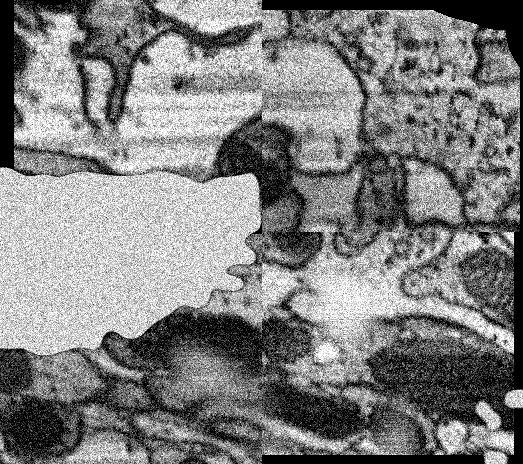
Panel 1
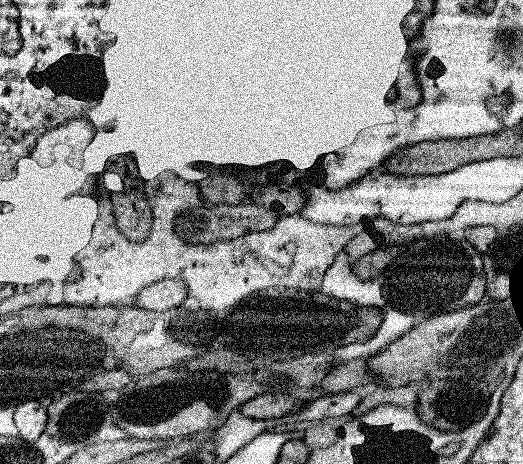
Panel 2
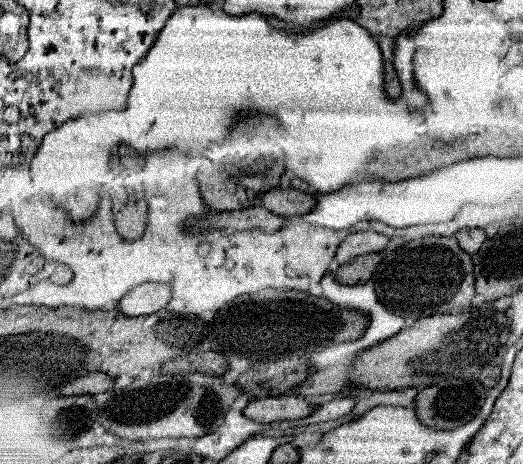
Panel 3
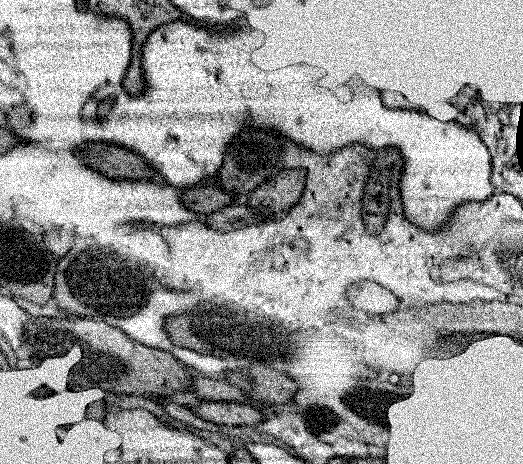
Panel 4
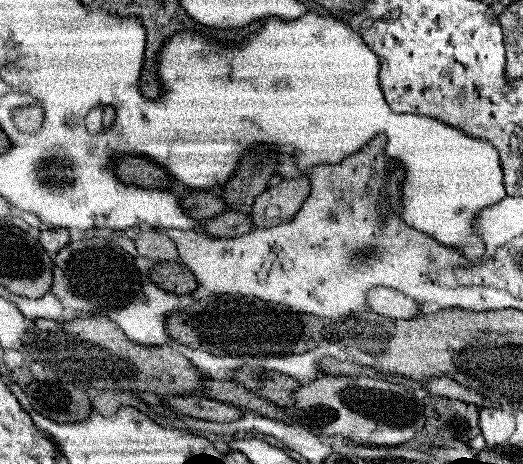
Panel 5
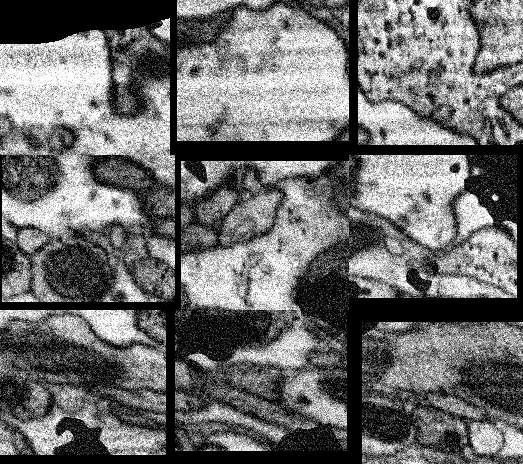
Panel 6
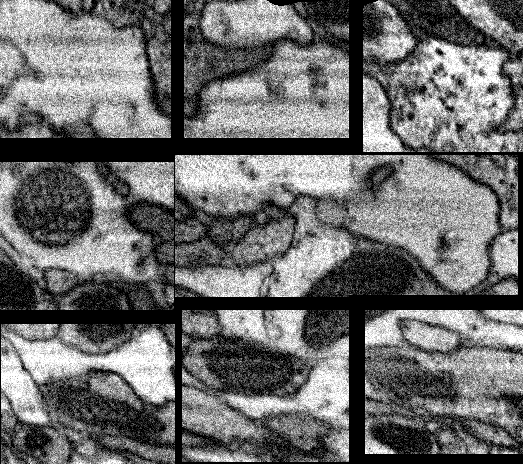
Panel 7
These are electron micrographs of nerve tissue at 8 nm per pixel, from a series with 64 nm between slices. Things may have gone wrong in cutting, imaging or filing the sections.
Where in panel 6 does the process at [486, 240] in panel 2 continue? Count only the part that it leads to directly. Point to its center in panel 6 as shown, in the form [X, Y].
[30, 241]

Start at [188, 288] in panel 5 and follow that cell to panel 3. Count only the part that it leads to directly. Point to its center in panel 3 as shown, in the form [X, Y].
[356, 272]

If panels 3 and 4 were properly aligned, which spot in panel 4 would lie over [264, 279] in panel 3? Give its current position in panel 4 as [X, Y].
[241, 276]

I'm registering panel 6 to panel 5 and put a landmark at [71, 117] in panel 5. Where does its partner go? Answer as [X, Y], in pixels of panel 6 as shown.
[35, 135]

